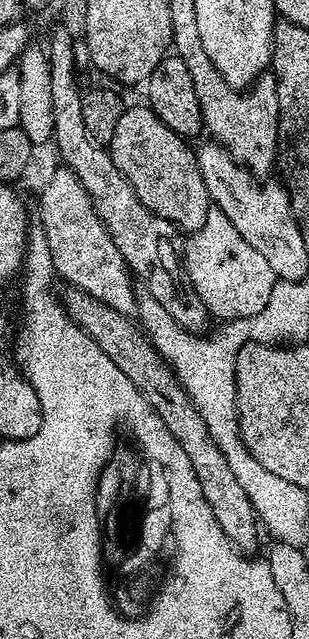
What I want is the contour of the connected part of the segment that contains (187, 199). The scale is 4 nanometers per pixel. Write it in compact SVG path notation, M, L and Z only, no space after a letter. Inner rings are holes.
M139 103L132 107L124 108L121 119L117 119L117 131L113 131L113 139L109 146L109 152L113 163L125 175L125 179L133 187L137 199L149 211L161 215L161 219L169 219L169 223L175 225L176 230L190 235L196 233L205 223L205 215L212 208L209 195L205 191L205 183L201 179L199 165L195 162L195 153L190 149L184 138L176 135L172 129L165 127L161 119L146 104Z

